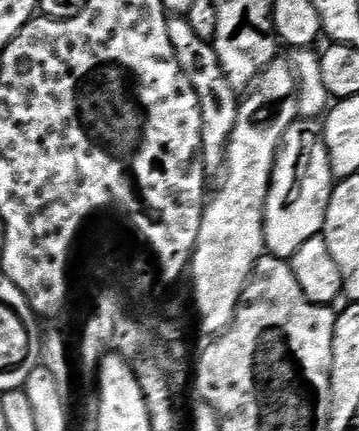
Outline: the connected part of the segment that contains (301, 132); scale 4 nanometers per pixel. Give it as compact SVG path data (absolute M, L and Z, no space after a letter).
M317 119L294 121L291 127L287 127L277 149L265 199L262 225L268 256L291 259L307 239L322 236L334 184L322 122Z

